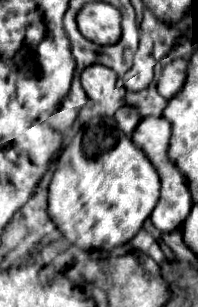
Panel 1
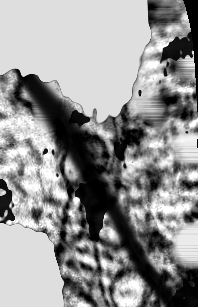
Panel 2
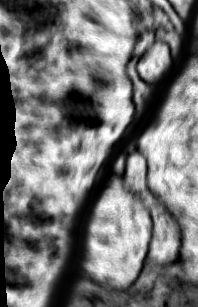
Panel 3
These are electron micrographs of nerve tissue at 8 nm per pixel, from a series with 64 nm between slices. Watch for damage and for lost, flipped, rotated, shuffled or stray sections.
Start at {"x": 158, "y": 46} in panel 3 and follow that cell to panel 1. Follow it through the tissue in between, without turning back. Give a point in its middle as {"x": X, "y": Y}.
{"x": 100, "y": 23}

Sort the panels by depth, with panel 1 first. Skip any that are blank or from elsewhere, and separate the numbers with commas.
1, 3, 2

